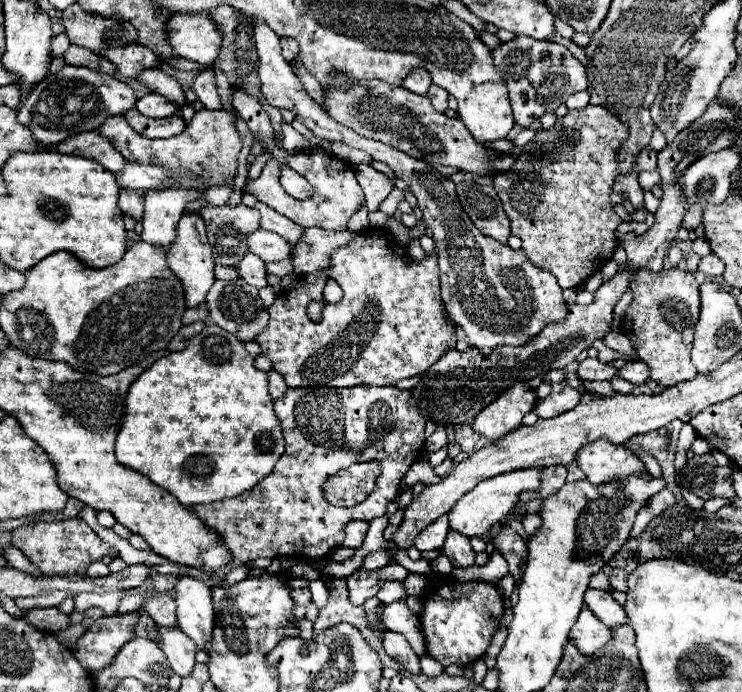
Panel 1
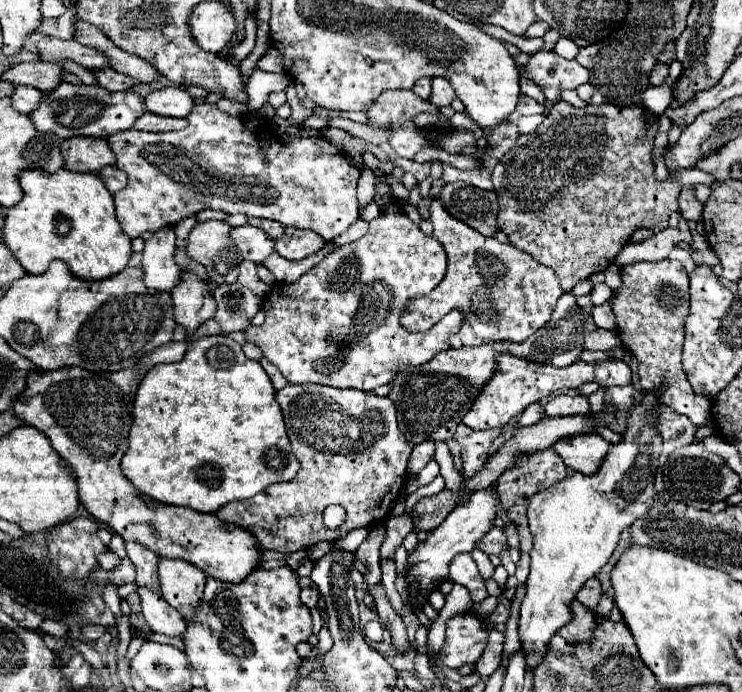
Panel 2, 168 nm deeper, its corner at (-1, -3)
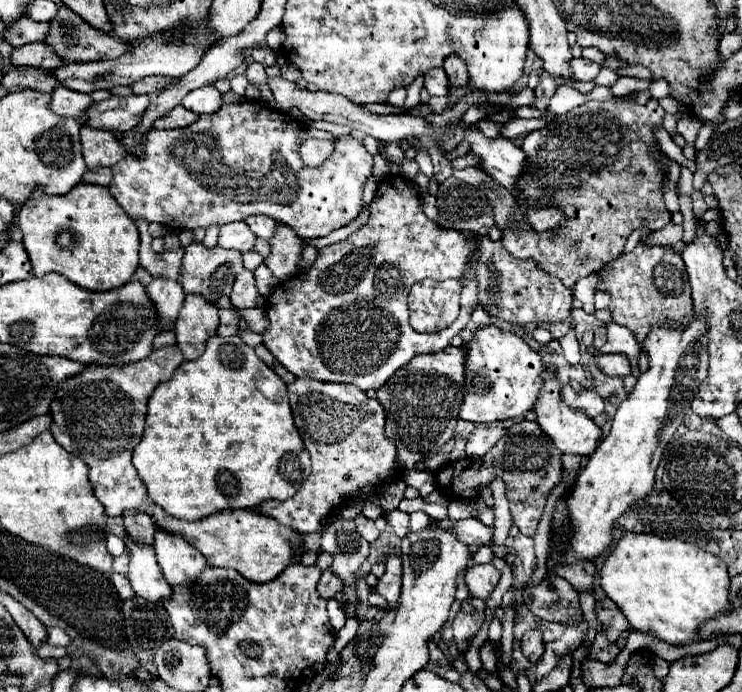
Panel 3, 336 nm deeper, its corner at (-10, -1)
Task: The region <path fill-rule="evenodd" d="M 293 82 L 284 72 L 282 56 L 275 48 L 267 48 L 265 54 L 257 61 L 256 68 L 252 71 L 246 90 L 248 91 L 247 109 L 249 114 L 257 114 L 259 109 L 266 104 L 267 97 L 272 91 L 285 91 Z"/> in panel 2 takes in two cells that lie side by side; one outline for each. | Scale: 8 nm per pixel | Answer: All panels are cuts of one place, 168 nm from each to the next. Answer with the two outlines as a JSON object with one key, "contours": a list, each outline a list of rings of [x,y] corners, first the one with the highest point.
{"contours":[[[[267,48],[265,54],[262,55],[261,59],[257,61],[256,68],[261,69],[264,72],[271,73],[284,73],[284,65],[282,56],[279,51],[275,48]]],[[[255,68],[246,83],[248,91],[247,109],[249,114],[257,114],[259,109],[266,104],[267,97],[272,91],[285,91],[286,87],[293,82],[286,72],[271,73]]]]}

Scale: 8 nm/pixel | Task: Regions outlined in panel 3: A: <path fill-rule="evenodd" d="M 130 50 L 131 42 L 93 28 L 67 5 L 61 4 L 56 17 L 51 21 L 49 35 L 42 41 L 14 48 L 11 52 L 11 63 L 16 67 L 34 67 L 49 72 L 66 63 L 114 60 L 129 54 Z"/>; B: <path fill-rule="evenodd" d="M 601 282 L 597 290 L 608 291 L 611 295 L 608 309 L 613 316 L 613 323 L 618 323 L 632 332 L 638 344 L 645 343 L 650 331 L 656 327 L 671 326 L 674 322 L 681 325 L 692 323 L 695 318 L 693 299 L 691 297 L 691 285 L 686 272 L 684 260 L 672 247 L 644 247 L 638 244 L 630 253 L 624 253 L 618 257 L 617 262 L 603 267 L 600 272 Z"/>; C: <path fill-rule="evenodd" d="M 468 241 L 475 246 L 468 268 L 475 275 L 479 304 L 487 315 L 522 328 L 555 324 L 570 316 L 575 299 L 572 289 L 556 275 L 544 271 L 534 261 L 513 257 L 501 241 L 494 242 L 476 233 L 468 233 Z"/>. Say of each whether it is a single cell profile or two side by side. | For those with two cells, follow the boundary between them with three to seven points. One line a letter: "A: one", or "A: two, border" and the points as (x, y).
A: two, border (43, 41), (61, 57), (63, 63)
B: one
C: one

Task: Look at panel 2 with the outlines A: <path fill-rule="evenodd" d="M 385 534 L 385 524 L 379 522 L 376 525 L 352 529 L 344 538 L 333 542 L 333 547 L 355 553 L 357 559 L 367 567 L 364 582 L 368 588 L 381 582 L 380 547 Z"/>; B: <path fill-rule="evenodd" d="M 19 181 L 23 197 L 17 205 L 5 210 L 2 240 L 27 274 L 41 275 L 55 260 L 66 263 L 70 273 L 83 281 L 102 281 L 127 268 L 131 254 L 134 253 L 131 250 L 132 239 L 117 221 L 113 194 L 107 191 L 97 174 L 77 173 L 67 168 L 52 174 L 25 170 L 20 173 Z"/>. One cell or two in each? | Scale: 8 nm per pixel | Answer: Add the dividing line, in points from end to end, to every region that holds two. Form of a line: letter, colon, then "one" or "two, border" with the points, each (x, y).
A: two, border (372, 526), (364, 539), (354, 552)
B: one

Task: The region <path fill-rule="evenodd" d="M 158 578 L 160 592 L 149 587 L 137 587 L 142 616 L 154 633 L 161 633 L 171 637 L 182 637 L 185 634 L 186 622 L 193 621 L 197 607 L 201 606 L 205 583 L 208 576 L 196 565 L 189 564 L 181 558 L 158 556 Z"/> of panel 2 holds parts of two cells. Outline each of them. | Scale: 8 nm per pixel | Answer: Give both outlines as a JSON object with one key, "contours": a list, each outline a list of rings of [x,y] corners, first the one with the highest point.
{"contours":[[[[158,556],[157,568],[160,593],[165,601],[181,614],[183,620],[193,621],[197,607],[201,606],[201,598],[208,579],[207,574],[202,569],[198,569],[196,565],[189,564],[188,561],[181,560],[181,558]]],[[[137,587],[142,616],[154,633],[171,637],[182,637],[185,634],[186,621],[181,614],[162,596],[149,587]]]]}

